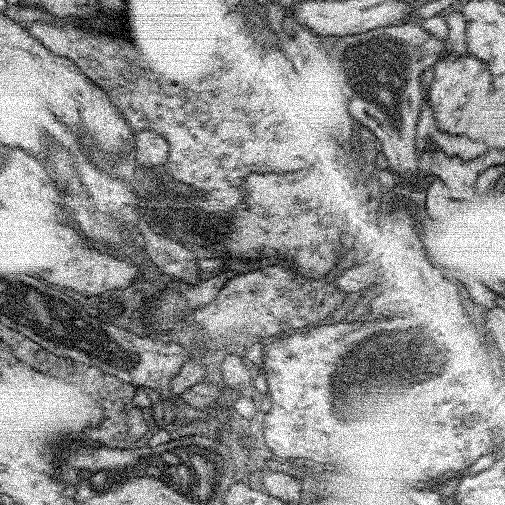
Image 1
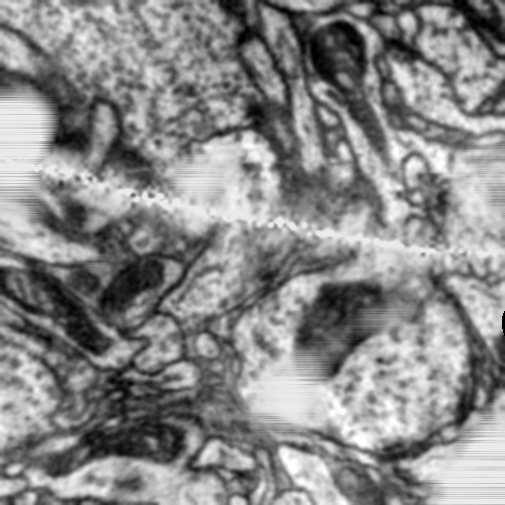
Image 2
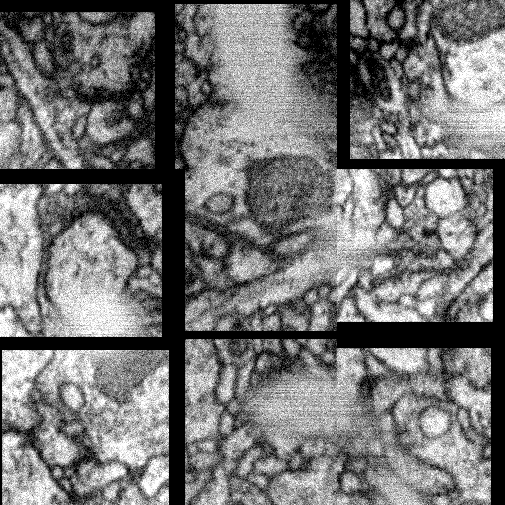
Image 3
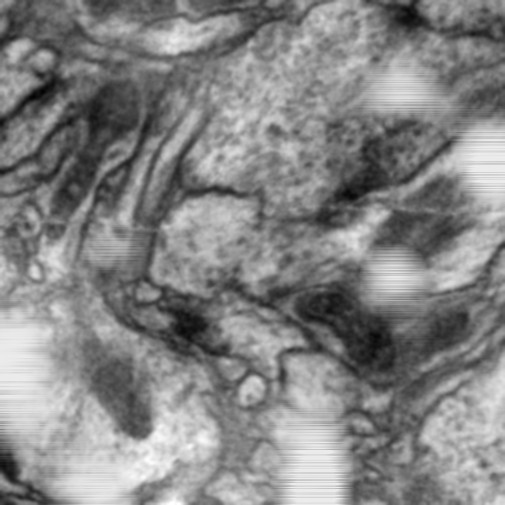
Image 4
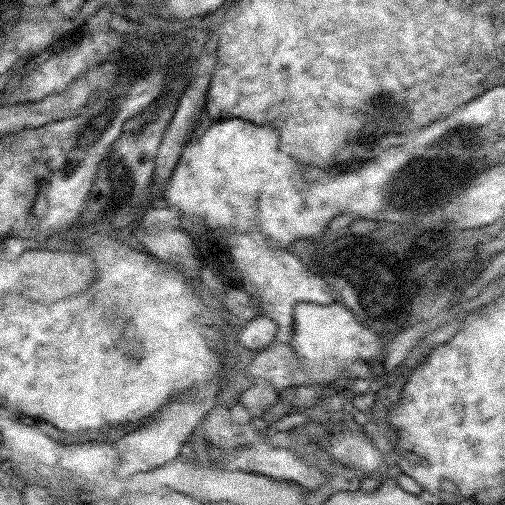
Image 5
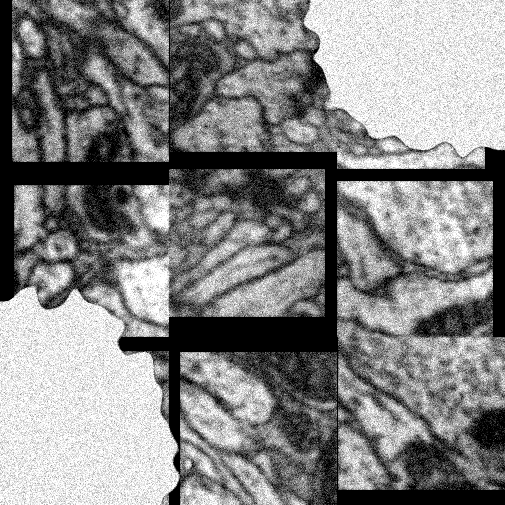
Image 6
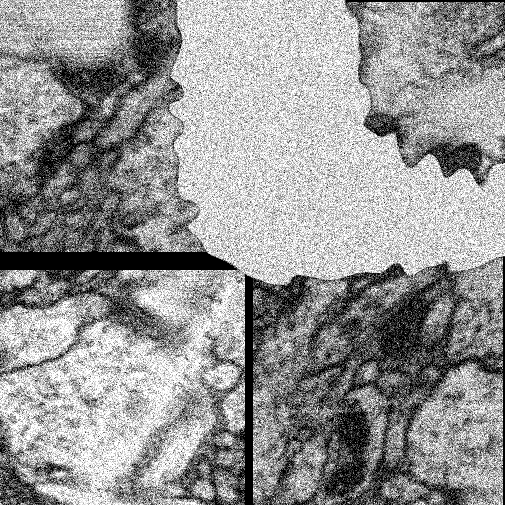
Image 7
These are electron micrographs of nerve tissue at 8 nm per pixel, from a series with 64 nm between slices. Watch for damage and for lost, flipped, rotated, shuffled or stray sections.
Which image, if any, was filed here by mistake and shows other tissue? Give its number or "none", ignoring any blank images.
3

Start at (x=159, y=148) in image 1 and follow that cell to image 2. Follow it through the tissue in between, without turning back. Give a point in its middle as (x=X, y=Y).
(x=105, y=129)

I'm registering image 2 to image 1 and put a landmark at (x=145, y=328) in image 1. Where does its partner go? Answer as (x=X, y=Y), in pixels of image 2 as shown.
(x=119, y=313)

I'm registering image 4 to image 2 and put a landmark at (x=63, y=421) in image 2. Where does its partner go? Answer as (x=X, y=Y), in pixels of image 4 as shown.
(x=408, y=459)

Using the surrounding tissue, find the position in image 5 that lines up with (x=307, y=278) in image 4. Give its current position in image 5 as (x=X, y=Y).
(x=325, y=229)

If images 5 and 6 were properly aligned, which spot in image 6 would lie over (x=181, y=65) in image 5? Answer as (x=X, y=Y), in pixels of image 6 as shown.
(x=54, y=29)

